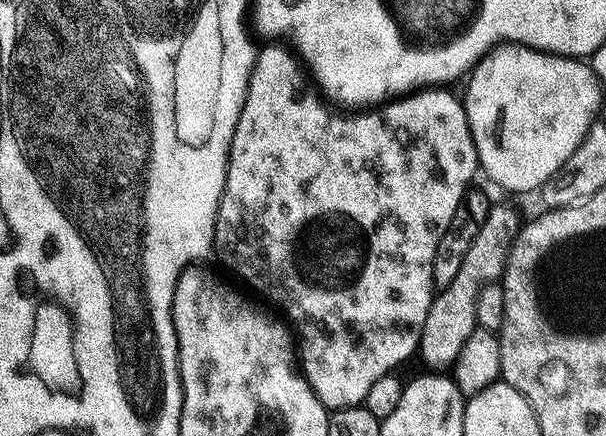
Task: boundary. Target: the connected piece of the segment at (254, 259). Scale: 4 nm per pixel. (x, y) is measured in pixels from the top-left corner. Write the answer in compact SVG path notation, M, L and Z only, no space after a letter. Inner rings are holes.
M268 44L265 50L261 49L257 53L256 63L252 65L246 100L238 116L228 153L226 184L216 213L212 250L226 269L236 270L242 281L249 282L262 297L269 298L274 305L284 309L283 317L290 323L298 339L298 366L305 380L325 408L329 411L341 410L347 406L361 405L374 380L382 380L382 376L397 369L395 366L399 362L404 362L411 354L413 357L417 353L422 324L426 324L426 312L434 297L434 252L438 248L438 240L442 240L446 228L450 228L450 220L454 220L458 204L473 185L472 177L478 174L476 145L472 139L464 103L457 95L455 98L448 91L451 89L420 88L379 108L350 112L354 114L343 118L342 115L328 110L327 104L308 87L310 78L308 74L304 75L305 67L300 67L301 59L280 45L284 44Z

